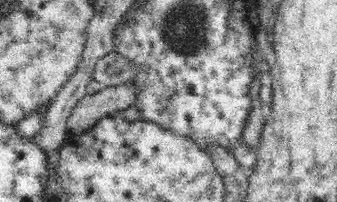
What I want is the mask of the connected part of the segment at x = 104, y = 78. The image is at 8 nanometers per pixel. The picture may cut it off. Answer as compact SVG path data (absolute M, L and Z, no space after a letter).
M115 49L97 61L93 71L93 79L99 81L103 87L135 83L137 75L139 75L139 67L127 57L121 57Z

